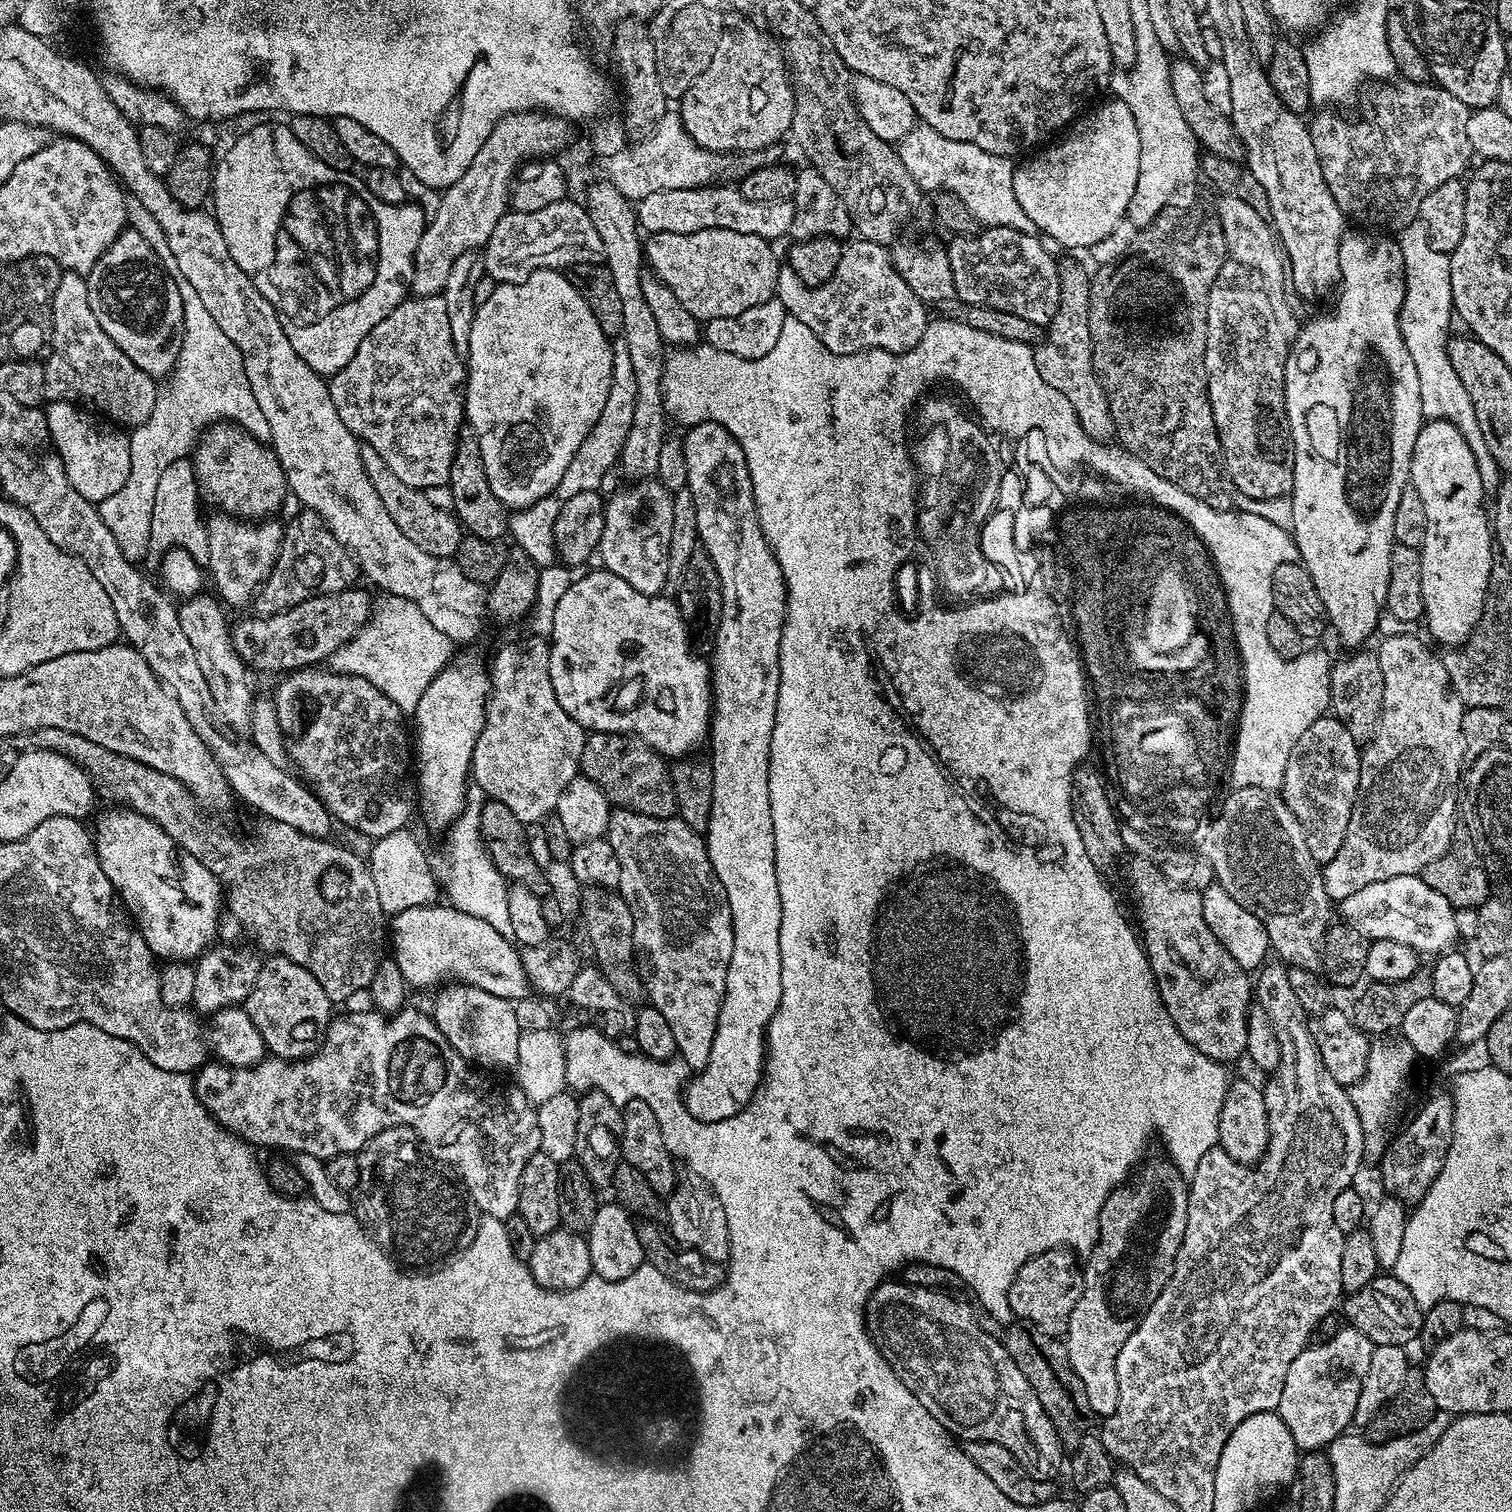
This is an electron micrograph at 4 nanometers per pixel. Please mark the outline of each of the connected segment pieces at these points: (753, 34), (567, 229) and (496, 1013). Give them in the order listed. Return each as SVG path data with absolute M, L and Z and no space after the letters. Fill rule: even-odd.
M756 28L742 29L740 44L734 45L732 52L727 52L724 46L717 50L712 59L712 67L702 70L702 74L690 82L690 90L679 97L680 121L684 124L686 134L690 134L698 146L711 152L743 154L779 145L783 136L787 137L791 133L792 119L796 113L794 81L786 67L785 57L780 54L775 56L775 52L778 52L777 41L769 36Z
M572 198L554 202L554 206L545 206L543 210L529 212L505 212L498 226L494 226L494 234L482 246L482 272L496 284L517 284L539 268L555 268L567 270L575 264L598 264L604 259L602 238L598 238L598 230L594 230L594 222L590 222L590 214L583 203L575 204Z
M459 982L449 983L443 992L444 996L438 997L436 1005L430 1008L430 1015L456 1055L468 1061L469 1065L481 1069L511 1069L518 1058L521 1035L515 1003L506 998L498 998L498 994L490 994L486 990L478 990Z

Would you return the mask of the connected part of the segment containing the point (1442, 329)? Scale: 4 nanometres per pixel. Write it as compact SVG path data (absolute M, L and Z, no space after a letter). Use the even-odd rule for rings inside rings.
M1419 222L1406 226L1404 231L1399 233L1398 250L1402 254L1404 263L1404 297L1400 307L1400 333L1402 342L1406 342L1406 351L1410 353L1410 358L1414 362L1414 372L1418 374L1418 394L1422 398L1422 414L1425 421L1445 420L1450 422L1450 426L1455 426L1458 434L1466 438L1466 446L1470 446L1471 452L1474 453L1474 462L1478 466L1478 474L1482 474L1485 493L1495 493L1502 479L1500 467L1490 454L1490 446L1486 446L1482 426L1478 426L1478 414L1474 410L1474 402L1470 402L1470 394L1466 394L1462 382L1458 379L1458 373L1454 371L1454 366L1450 366L1448 327L1451 326L1452 320L1454 324L1454 309L1450 294L1450 255L1447 252L1434 250L1434 246L1430 246L1426 226Z

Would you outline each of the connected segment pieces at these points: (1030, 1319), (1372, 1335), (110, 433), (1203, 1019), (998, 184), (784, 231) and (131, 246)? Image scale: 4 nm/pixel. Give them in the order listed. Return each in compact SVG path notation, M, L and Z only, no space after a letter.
M1071 1247L1051 1248L1030 1258L1018 1270L1008 1291L1007 1311L1017 1321L1033 1324L1038 1330L1060 1338L1068 1331L1070 1314L1084 1289L1084 1274L1077 1253Z
M1377 1274L1362 1290L1351 1293L1343 1301L1342 1315L1349 1325L1357 1328L1375 1346L1408 1346L1420 1335L1424 1313L1420 1303L1414 1302L1414 1296L1395 1274Z
M71 400L51 402L43 413L52 444L64 463L66 478L70 478L70 486L74 486L82 498L99 506L104 499L118 494L118 490L126 486L126 478L130 478L129 433L123 427L101 418L95 411L80 406Z
M1144 862L1141 868L1136 868L1128 876L1128 884L1132 887L1132 900L1136 903L1136 920L1139 935L1142 937L1144 952L1148 956L1150 962L1150 970L1156 979L1156 985L1160 991L1162 1002L1166 1006L1166 1014L1170 1014L1170 1018L1174 1022L1174 1026L1178 1026L1178 1030L1182 1034L1182 1038L1186 1038L1186 1042L1190 1042L1190 1046L1194 1046L1202 1054L1206 1054L1212 1060L1221 1062L1229 1062L1228 1060L1236 1060L1239 1056L1243 1057L1246 1053L1246 1022L1248 1021L1248 1009L1254 1000L1254 984L1250 979L1249 973L1242 970L1242 966L1238 966L1238 962L1234 962L1234 958L1230 958L1230 953L1226 951L1226 946L1222 946L1222 942L1218 942L1218 938L1214 938L1214 934L1210 931L1210 926L1206 926L1206 918L1202 915L1202 898L1200 892L1194 888L1184 888L1181 884L1173 882L1157 865L1151 862Z
M923 122L917 123L910 134L899 141L898 151L902 166L910 170L910 178L914 178L925 193L952 192L966 204L981 225L1013 228L1015 224L1028 224L1030 221L1030 218L1024 220L1026 210L1022 210L1022 206L1018 206L1018 198L1014 198L1014 164L1009 157L978 150L978 146L970 142L954 142L954 138L938 134L938 130Z
M739 187L687 188L686 190L658 190L655 194L646 194L646 198L635 201L636 223L645 233L665 232L666 234L694 234L698 230L738 230L738 234L758 234L758 238L776 242L779 236L788 236L790 222L794 222L794 206L791 200L748 200L741 194Z
M131 230L121 232L102 258L94 262L86 279L90 310L94 310L98 326L110 334L118 350L122 350L122 354L126 354L126 358L147 376L167 377L176 365L182 346L182 294L178 294L176 276L165 270L146 238Z

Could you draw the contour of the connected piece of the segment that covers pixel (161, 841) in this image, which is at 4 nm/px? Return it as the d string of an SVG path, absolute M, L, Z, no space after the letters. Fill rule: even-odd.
M116 806L111 810L113 812L102 813L94 827L96 857L100 859L102 874L110 878L113 893L131 916L153 956L164 962L195 961L217 939L216 924L222 911L220 881L206 870L206 866L202 866L202 862L198 862L198 858L180 851L158 822L128 808Z

